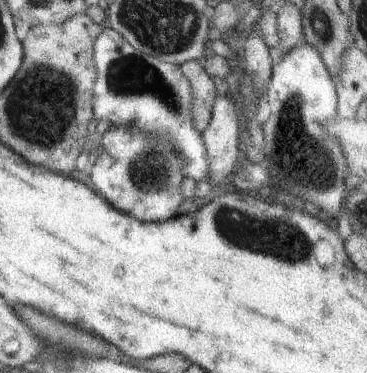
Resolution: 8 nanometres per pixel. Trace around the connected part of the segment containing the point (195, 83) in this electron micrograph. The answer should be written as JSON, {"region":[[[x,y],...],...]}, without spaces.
{"region":[[[196,60],[183,62],[181,71],[191,84],[191,121],[194,128],[202,134],[210,124],[213,102],[218,93],[210,79],[211,76]]]}

